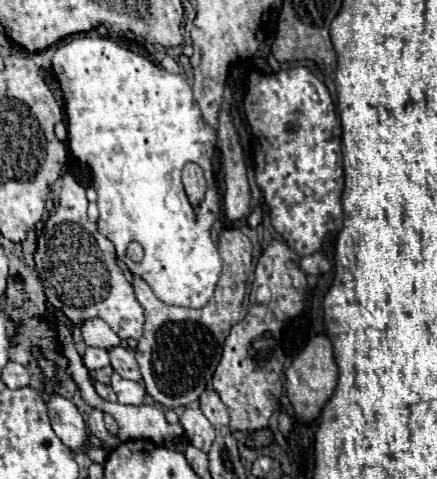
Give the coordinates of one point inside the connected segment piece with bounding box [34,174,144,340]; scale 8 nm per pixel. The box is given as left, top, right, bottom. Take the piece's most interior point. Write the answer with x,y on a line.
77,265

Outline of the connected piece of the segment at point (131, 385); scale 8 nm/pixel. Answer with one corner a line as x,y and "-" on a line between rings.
114,372
110,386
112,386
112,390
116,392
120,404
134,404
134,406
138,406
138,404
144,402
146,390
144,390
144,386
138,384
138,382
124,380
124,378
120,378
120,376

